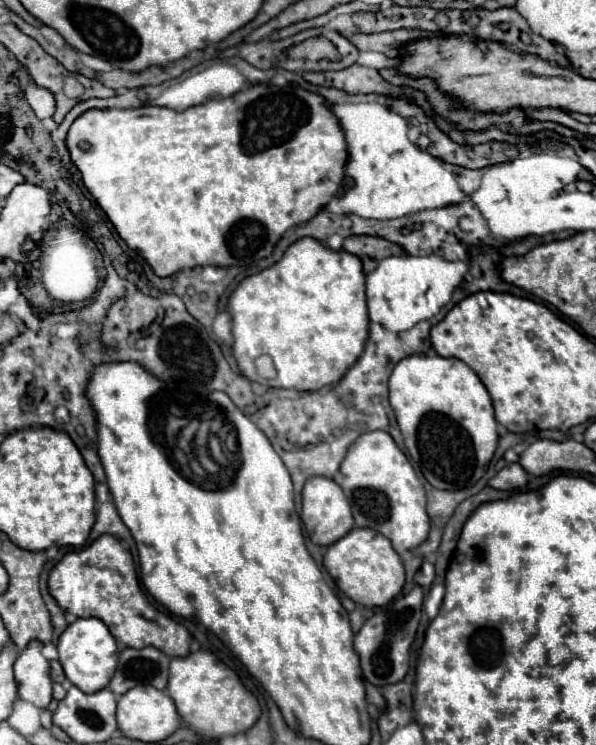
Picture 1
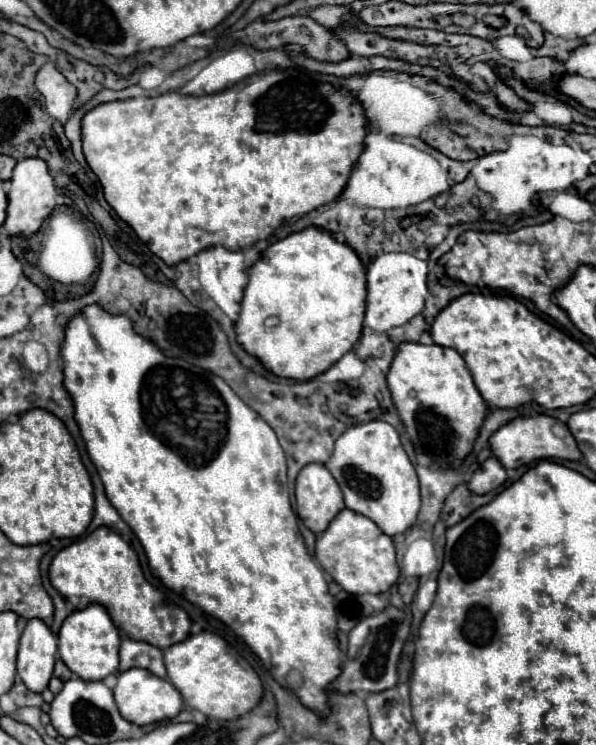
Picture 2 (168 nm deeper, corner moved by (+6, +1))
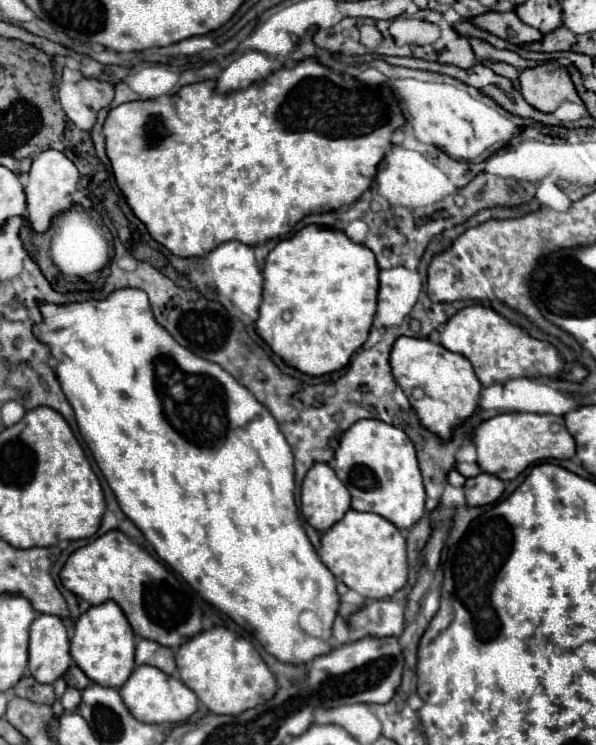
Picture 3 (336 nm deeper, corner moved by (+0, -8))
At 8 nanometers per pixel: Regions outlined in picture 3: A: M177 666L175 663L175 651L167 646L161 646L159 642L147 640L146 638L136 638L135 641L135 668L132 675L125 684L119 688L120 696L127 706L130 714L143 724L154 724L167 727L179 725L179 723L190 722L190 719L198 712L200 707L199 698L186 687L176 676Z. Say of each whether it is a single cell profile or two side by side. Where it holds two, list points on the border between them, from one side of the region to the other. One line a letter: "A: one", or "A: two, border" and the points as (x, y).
A: two, border (135, 665), (153, 665), (157, 669), (175, 676)

